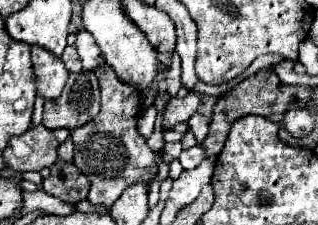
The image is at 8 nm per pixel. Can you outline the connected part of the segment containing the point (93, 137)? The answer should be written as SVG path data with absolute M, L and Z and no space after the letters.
M107 64L105 68L97 68L95 74L101 84L101 110L91 122L71 130L75 144L73 162L91 180L87 200L93 206L111 208L125 188L129 188L137 180L151 180L157 174L157 162L155 152L137 132L137 116L139 116L137 88L119 82L115 72Z

